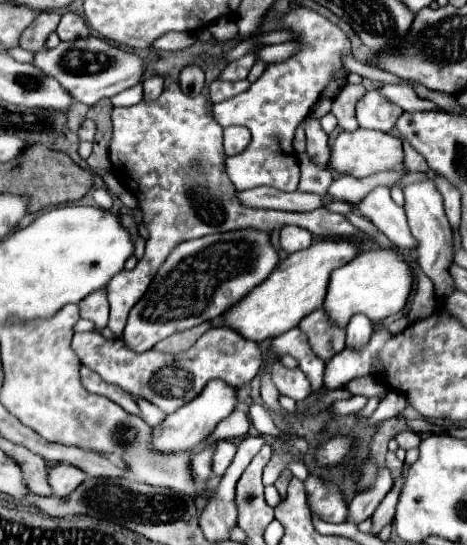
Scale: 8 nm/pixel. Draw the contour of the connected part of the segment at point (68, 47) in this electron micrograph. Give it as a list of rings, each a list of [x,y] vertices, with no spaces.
[[[89,35],[77,41],[61,41],[55,49],[43,49],[35,55],[33,65],[43,69],[43,73],[55,77],[75,101],[85,105],[95,105],[103,97],[113,97],[123,89],[139,85],[147,69],[145,59],[135,53],[127,53],[103,37]]]

